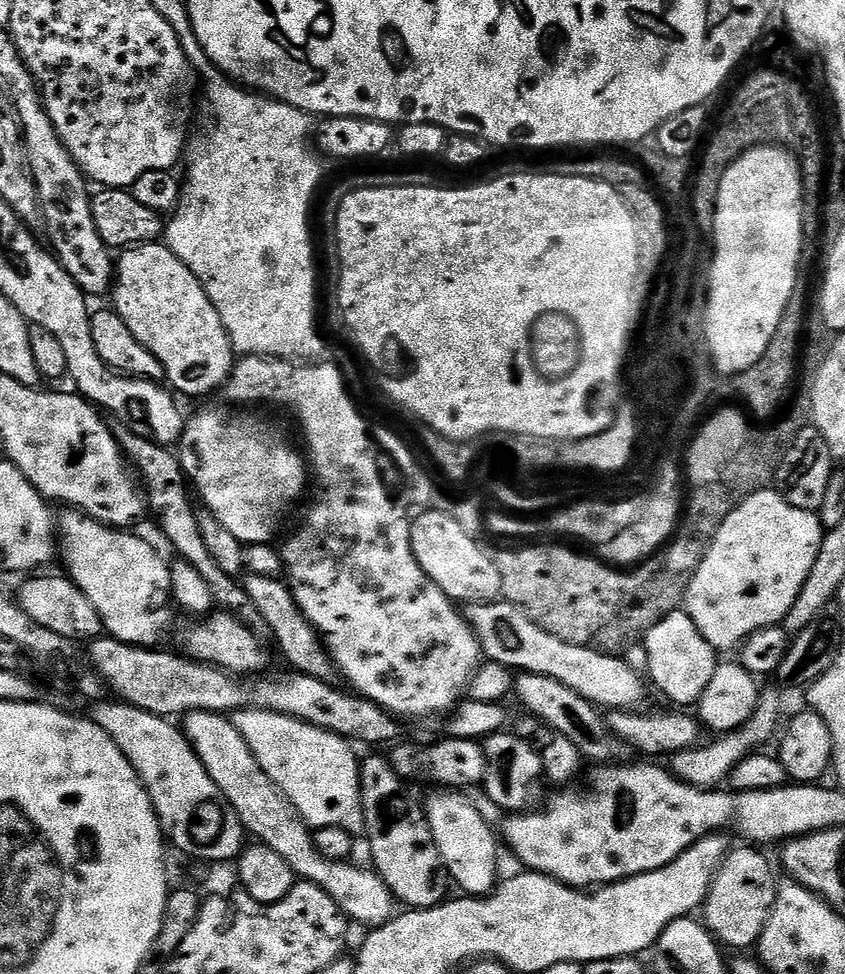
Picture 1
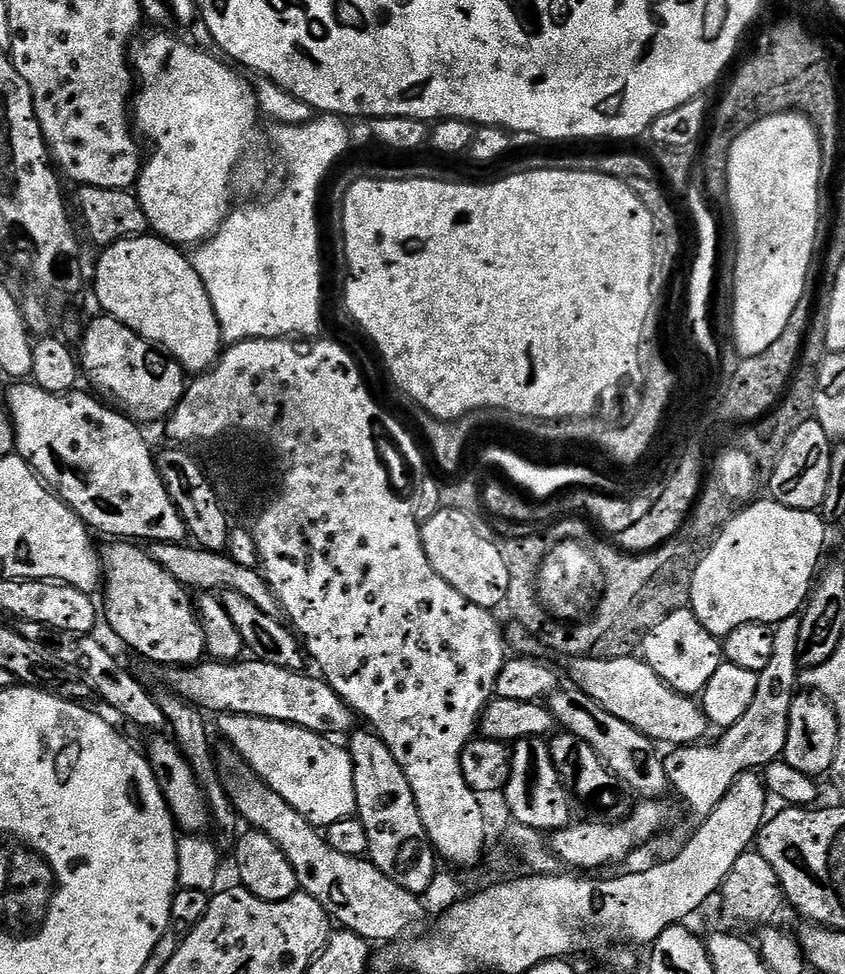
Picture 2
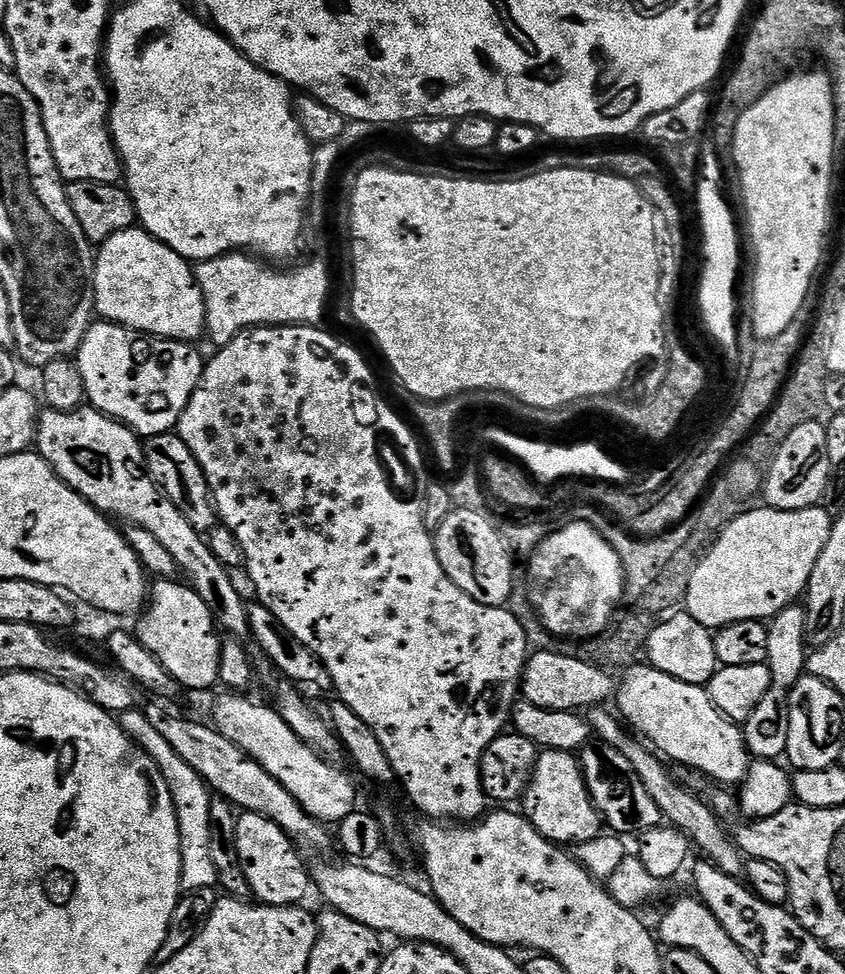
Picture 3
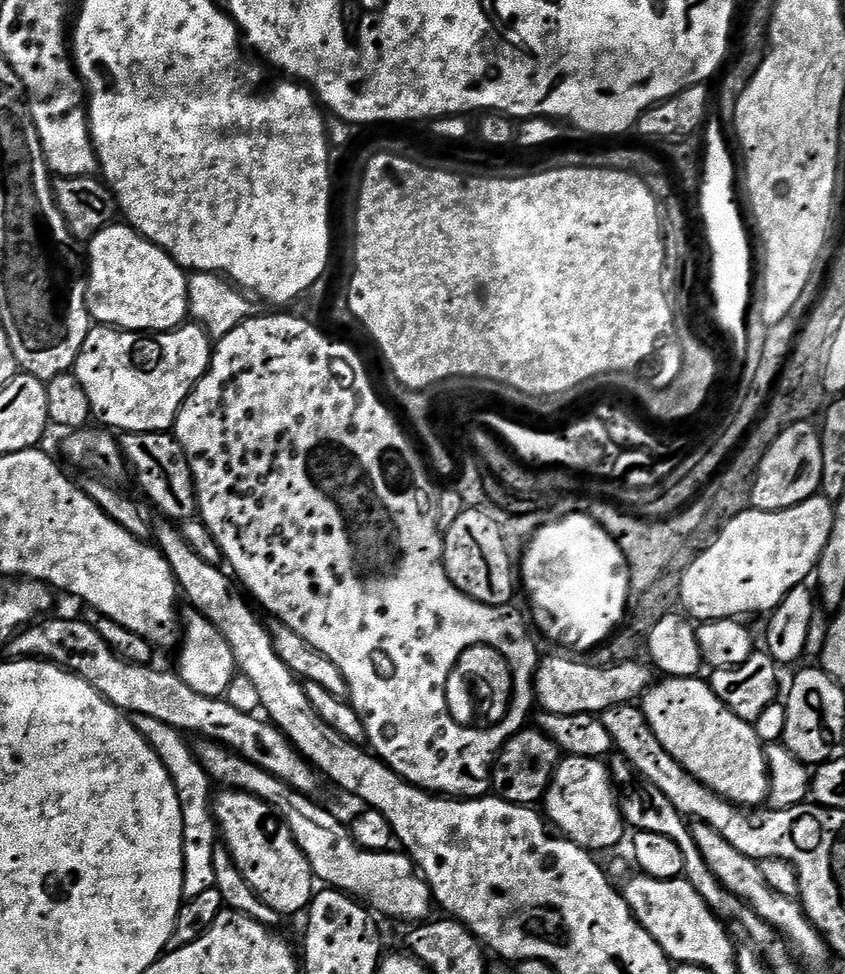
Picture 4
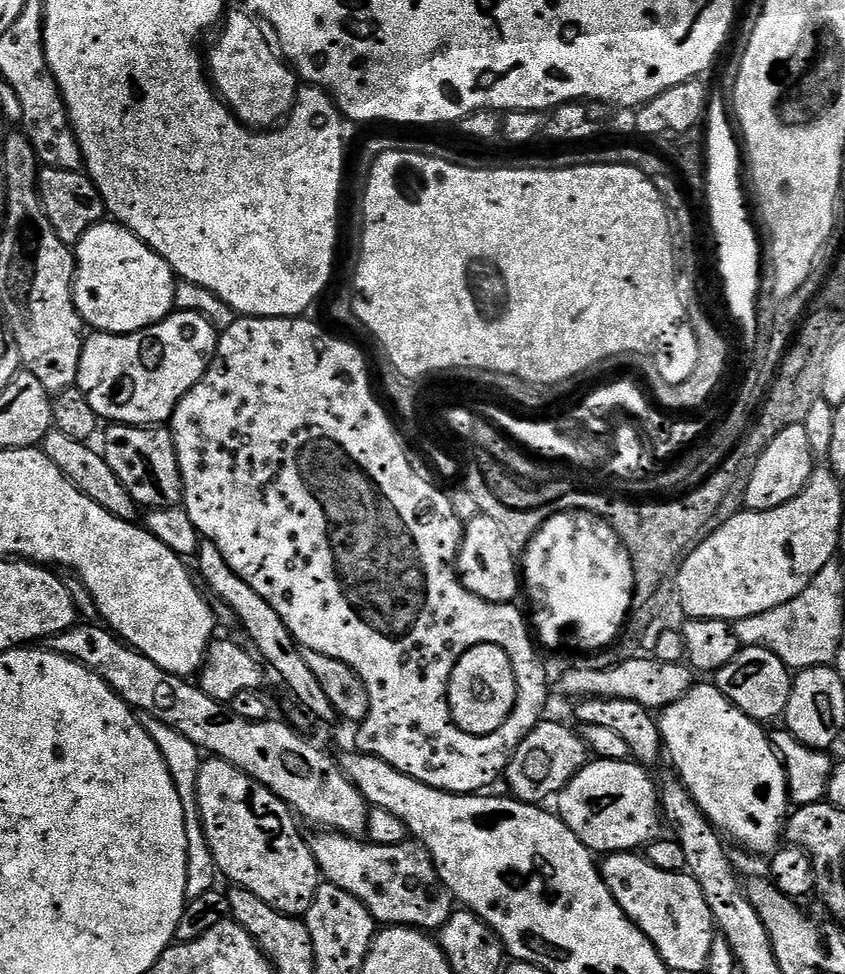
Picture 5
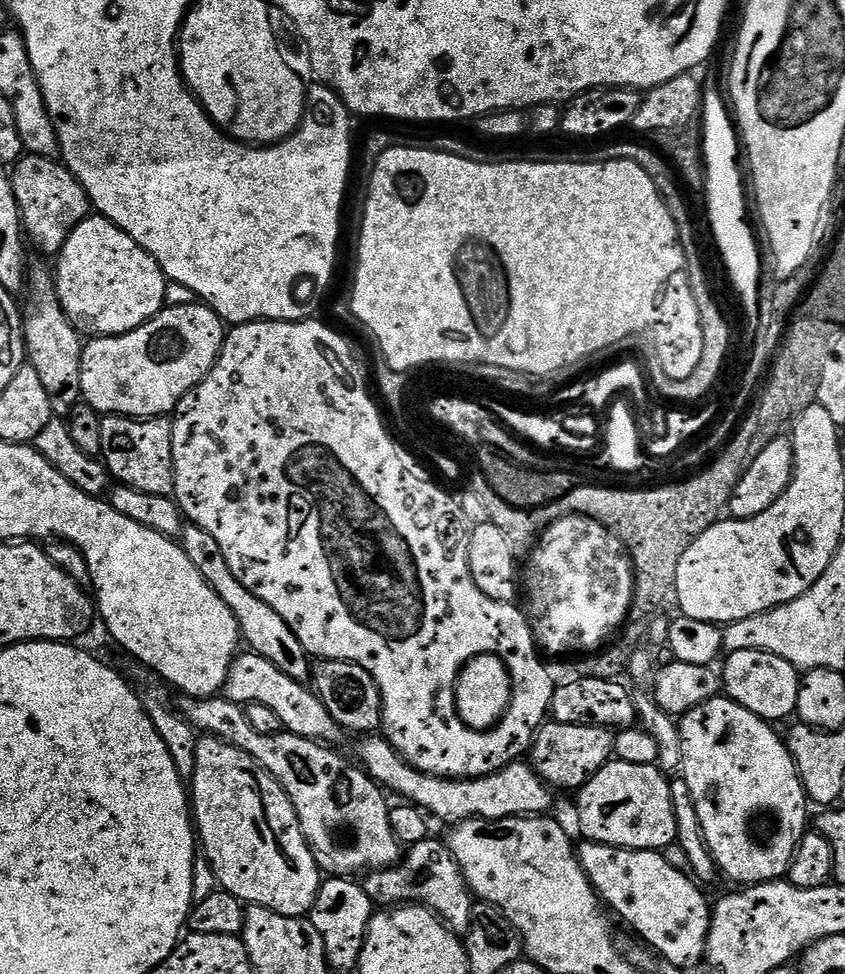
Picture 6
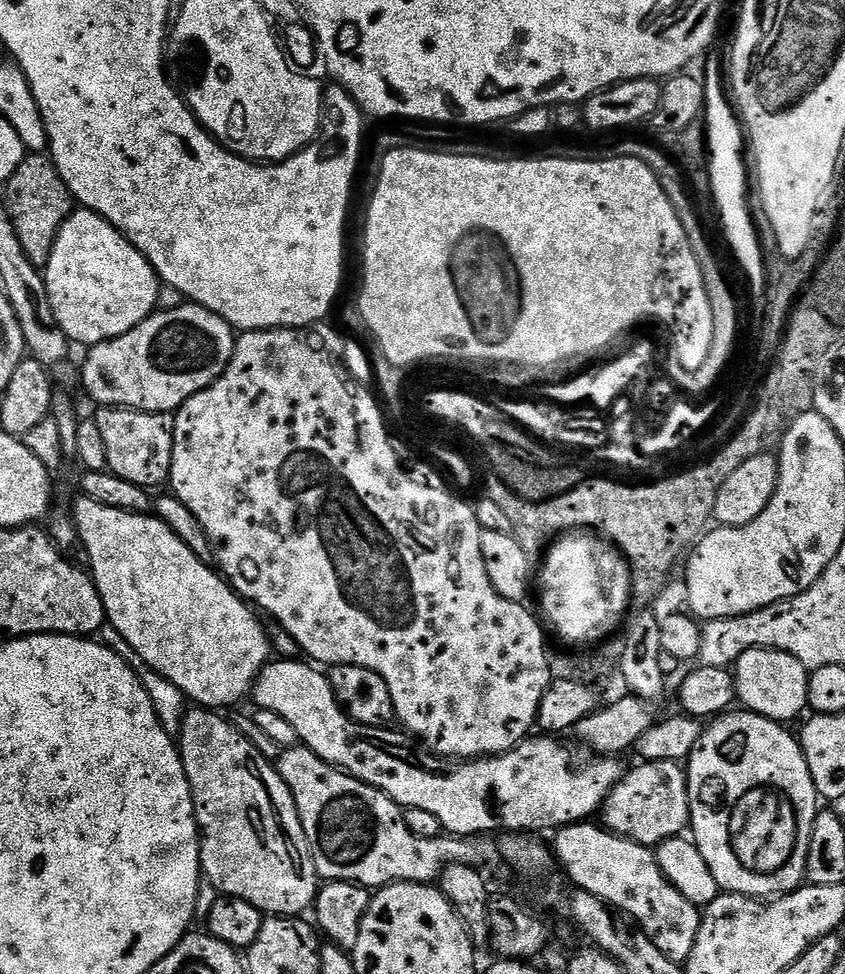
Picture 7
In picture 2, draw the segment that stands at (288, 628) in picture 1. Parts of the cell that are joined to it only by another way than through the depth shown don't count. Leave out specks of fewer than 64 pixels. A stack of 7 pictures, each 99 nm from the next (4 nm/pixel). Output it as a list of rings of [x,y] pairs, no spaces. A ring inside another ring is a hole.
[[[152,542],[147,545],[146,550],[152,555],[154,562],[158,562],[158,566],[162,566],[162,570],[166,570],[179,584],[189,590],[200,588],[196,590],[204,594],[212,594],[220,589],[237,592],[242,594],[242,598],[250,598],[250,602],[254,602],[254,606],[258,606],[258,610],[262,610],[262,614],[270,614],[274,617],[281,615],[282,609],[276,593],[272,591],[263,575],[256,568],[241,566],[239,562],[234,562],[234,558],[230,558],[224,552],[208,552],[205,548],[193,546],[188,542],[183,544]]]

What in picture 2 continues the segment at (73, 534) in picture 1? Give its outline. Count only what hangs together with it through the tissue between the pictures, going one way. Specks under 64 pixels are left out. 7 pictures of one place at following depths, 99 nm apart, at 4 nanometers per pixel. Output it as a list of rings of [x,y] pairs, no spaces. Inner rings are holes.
[[[112,542],[108,549],[102,552],[102,568],[103,582],[102,593],[104,592],[104,604],[102,600],[102,616],[108,620],[110,626],[114,628],[115,633],[122,638],[128,650],[136,651],[144,660],[149,660],[152,664],[164,664],[168,668],[190,668],[205,659],[204,651],[204,635],[202,634],[202,626],[196,617],[196,605],[193,597],[190,595],[189,589],[179,584],[166,570],[162,570],[162,566],[158,566],[158,562],[154,562],[154,558],[143,547],[137,546],[132,542]]]

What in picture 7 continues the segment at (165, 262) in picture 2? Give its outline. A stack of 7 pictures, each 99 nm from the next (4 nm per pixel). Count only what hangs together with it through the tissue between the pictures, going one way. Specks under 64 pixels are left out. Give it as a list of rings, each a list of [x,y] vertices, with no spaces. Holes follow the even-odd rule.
[[[73,211],[62,226],[48,265],[42,271],[54,318],[73,345],[95,346],[105,344],[108,340],[117,340],[157,311],[156,299],[159,298],[162,284],[155,270],[123,232],[119,232],[110,221],[103,220],[96,212]]]

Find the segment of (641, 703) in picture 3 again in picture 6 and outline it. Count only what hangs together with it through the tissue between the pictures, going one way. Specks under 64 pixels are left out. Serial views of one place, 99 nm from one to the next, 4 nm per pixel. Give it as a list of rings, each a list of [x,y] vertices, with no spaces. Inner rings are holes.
[[[724,694],[715,696],[712,700],[702,702],[702,706],[685,712],[683,716],[679,717],[678,727],[681,736],[680,767],[682,769],[682,777],[690,788],[690,794],[692,795],[693,802],[696,804],[698,822],[701,823],[704,841],[715,860],[717,869],[723,875],[725,872],[730,879],[737,880],[740,883],[737,885],[740,886],[751,886],[781,879],[787,873],[789,866],[792,865],[796,848],[800,845],[800,840],[804,837],[804,833],[809,827],[808,808],[810,809],[810,801],[805,793],[804,784],[800,781],[796,763],[792,755],[788,753],[787,743],[782,739],[781,733],[779,736],[772,729],[775,727],[769,721],[762,719],[758,714],[754,714],[750,710],[746,710],[736,700]]]

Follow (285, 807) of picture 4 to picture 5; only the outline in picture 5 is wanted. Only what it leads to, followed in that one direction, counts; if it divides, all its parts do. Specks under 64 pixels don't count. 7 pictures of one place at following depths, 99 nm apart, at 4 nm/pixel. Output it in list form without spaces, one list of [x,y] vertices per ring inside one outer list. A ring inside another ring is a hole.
[[[320,830],[315,834],[310,847],[321,877],[346,890],[346,894],[354,894],[354,898],[370,910],[377,925],[438,930],[452,917],[454,897],[423,844],[405,842],[398,846],[382,846],[335,830]]]

